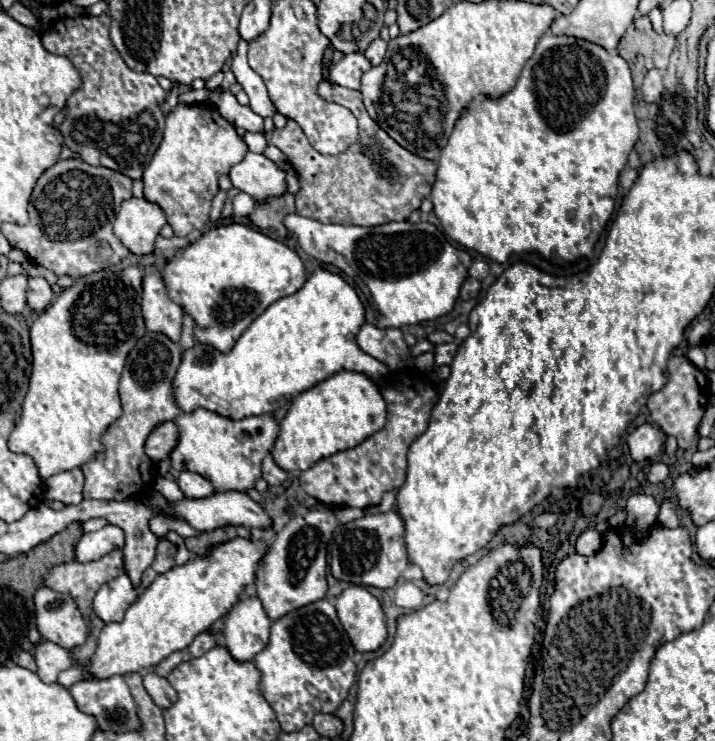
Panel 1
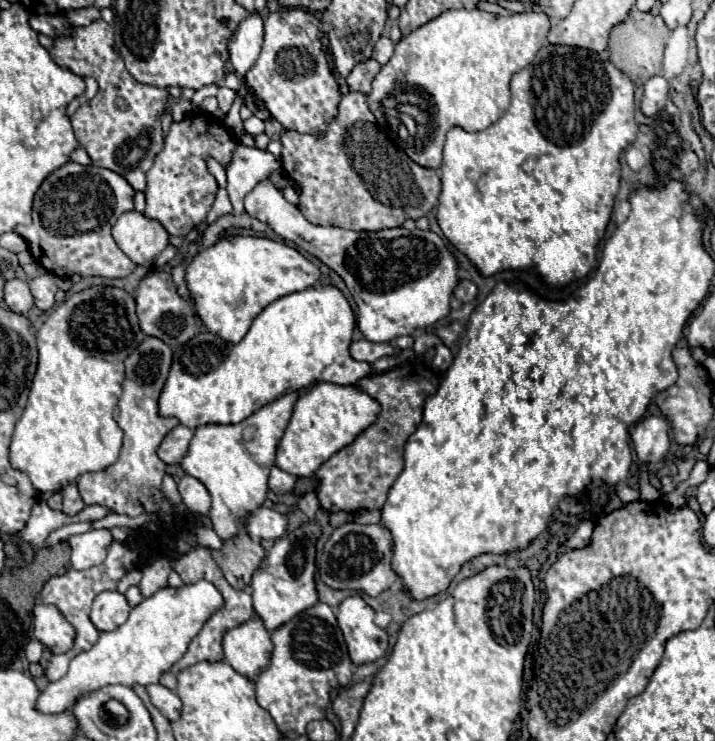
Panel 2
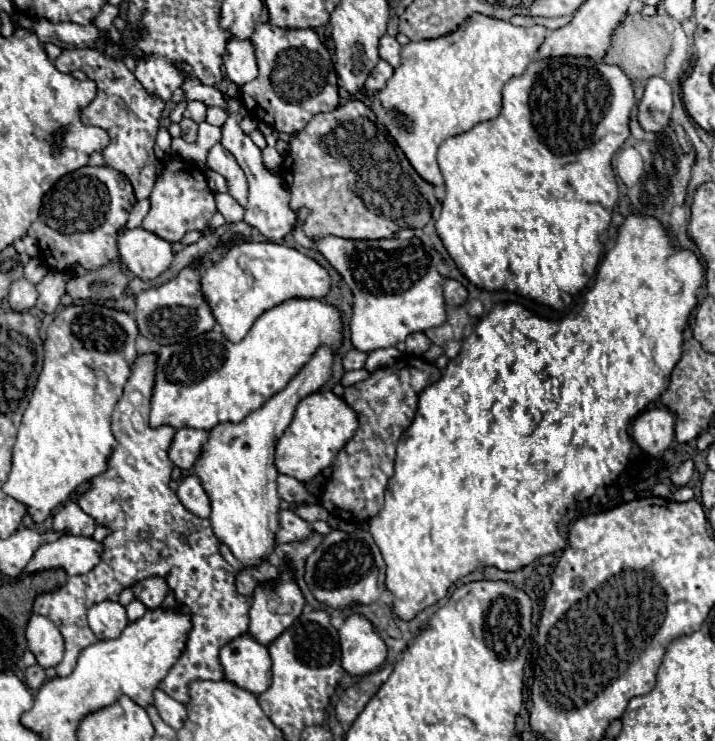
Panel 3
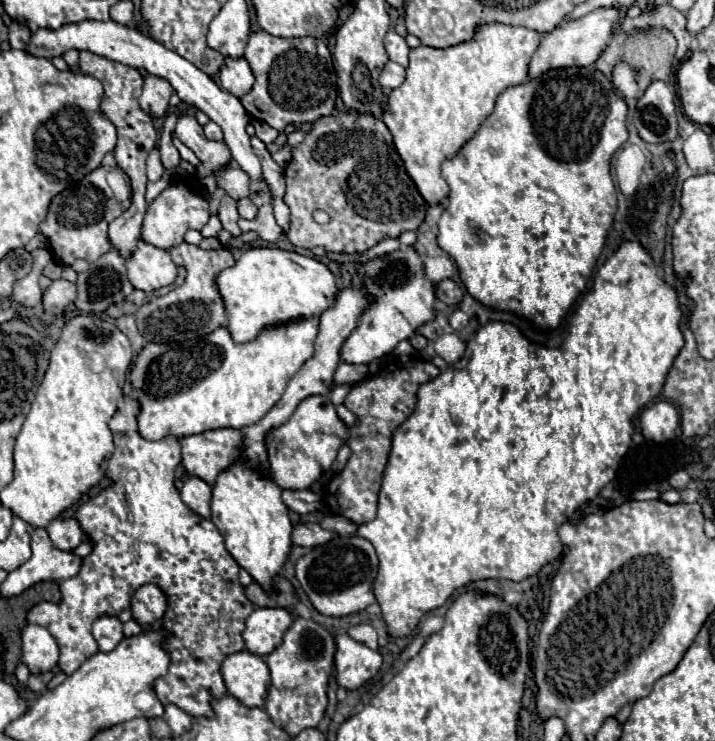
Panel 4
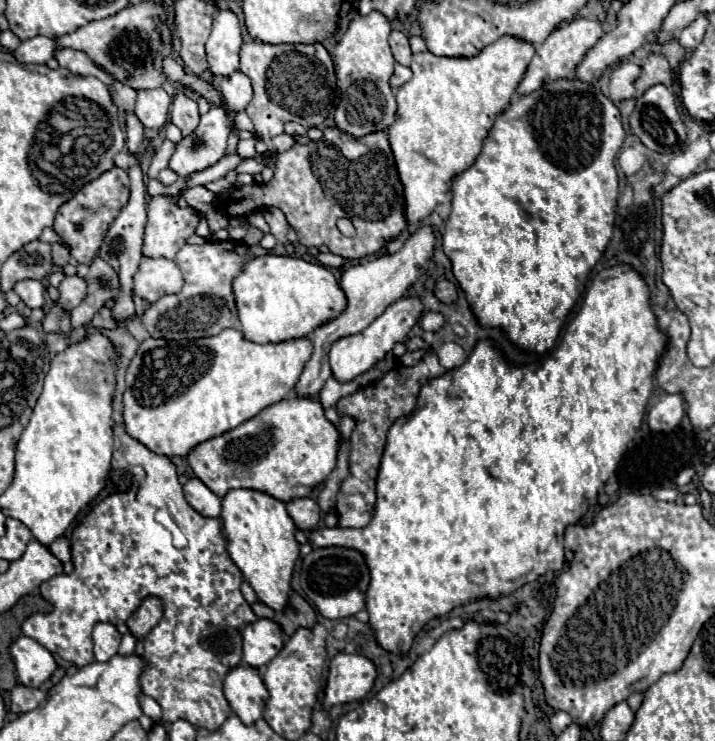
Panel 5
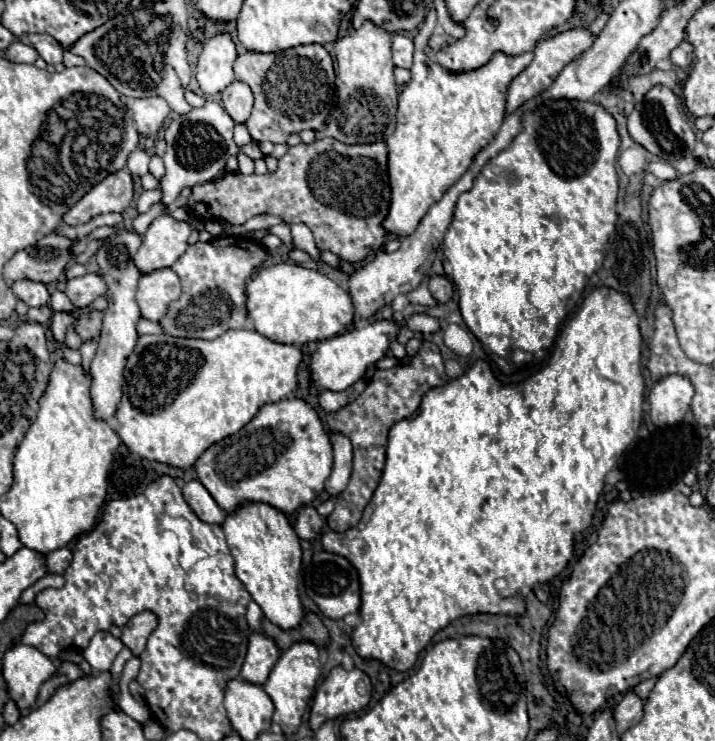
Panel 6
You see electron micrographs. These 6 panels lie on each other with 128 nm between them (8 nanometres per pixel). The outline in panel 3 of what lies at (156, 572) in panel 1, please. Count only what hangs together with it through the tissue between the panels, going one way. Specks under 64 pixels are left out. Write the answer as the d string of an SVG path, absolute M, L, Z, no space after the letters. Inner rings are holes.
M152 576L152 578L146 578L142 582L136 582L132 586L132 592L134 592L136 600L140 600L148 610L152 610L152 608L162 606L162 602L168 594L168 584L164 578Z

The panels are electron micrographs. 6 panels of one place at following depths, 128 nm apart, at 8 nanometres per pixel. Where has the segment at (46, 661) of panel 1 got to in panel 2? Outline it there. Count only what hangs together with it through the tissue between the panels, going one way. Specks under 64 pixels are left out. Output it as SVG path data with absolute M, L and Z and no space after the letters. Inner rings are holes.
M112 542L110 548L108 548L106 560L104 560L100 566L90 568L90 570L84 570L84 572L68 570L66 574L54 576L54 578L50 578L50 580L44 584L44 588L42 588L40 596L38 596L38 602L40 602L40 604L52 604L52 606L56 606L58 612L72 624L72 628L74 628L74 632L76 632L74 646L72 646L68 652L50 658L50 666L48 666L48 670L46 670L48 680L58 680L58 678L62 678L62 676L68 672L70 660L72 660L76 654L80 654L80 652L84 652L84 650L90 650L90 648L96 644L100 632L96 630L90 618L88 618L90 606L92 606L94 598L96 598L100 592L116 590L118 580L120 580L126 572L130 572L132 568L136 568L136 548L130 548L126 542Z

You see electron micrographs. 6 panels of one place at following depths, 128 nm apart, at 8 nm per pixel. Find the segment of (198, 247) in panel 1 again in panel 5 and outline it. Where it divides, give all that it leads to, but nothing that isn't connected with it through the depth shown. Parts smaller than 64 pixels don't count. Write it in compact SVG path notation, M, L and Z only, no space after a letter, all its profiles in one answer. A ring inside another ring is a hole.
M266 254L250 260L234 280L234 296L236 296L238 318L242 324L244 338L252 342L286 342L294 338L304 338L310 332L314 332L318 326L340 316L346 308L344 290L338 286L334 274L316 262L306 262L296 256Z

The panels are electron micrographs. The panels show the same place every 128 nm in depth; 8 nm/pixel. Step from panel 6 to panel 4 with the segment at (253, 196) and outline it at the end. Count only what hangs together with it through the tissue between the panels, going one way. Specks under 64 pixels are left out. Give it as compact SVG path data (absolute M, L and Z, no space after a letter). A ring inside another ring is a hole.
M344 112L316 120L304 142L292 148L292 160L284 170L284 178L284 204L292 212L288 238L296 248L324 246L326 252L364 252L384 238L398 238L406 230L416 230L426 214L426 202L406 174L402 160L392 144L392 134L382 120L366 114L360 116ZM314 210L324 210L330 216L330 222L314 222Z

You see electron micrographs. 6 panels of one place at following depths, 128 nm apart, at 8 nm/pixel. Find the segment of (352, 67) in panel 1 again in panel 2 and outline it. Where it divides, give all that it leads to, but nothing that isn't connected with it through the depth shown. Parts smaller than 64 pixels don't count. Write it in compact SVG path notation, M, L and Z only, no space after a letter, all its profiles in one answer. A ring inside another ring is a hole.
M366 60L364 64L358 64L350 76L346 78L350 90L356 90L356 92L362 92L362 94L368 94L372 90L372 80L376 76L376 72L380 72L380 64L376 64L376 60Z

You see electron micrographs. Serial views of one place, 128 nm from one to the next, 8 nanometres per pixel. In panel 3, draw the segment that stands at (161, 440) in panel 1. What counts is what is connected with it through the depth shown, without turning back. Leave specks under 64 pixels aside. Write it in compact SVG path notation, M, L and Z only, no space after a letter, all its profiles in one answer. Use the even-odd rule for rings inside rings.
M180 428L176 430L176 436L170 446L170 460L182 468L182 470L192 470L194 464L198 462L204 444L208 442L208 432L206 430L194 430L194 428Z

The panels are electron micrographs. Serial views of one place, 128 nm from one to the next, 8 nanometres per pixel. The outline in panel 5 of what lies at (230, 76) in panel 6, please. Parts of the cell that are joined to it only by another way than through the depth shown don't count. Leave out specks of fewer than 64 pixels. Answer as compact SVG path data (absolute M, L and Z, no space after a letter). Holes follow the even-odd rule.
M222 10L214 18L212 34L206 42L208 70L216 78L228 78L238 70L238 52L242 46L240 22L234 12Z

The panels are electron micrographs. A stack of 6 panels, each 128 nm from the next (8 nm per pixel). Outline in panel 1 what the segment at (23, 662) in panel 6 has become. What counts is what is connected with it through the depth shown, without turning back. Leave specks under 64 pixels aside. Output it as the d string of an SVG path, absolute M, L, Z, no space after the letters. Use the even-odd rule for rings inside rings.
M46 586L38 588L34 594L36 604L36 624L42 638L62 646L76 648L82 646L88 638L88 624L78 612L70 596L58 594Z

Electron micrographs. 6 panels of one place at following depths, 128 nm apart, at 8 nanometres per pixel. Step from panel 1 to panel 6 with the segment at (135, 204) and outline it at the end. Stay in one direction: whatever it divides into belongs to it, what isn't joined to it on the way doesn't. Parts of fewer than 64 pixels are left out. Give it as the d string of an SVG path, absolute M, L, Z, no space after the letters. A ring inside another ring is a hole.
M162 268L152 274L142 274L138 282L136 302L140 306L142 318L150 322L160 322L168 304L180 298L180 278L172 268Z

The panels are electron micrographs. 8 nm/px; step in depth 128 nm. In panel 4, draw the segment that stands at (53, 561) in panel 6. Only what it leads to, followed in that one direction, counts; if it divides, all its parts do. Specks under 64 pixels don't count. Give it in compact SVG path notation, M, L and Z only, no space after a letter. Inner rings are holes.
M56 518L46 530L48 530L52 544L64 552L74 550L84 540L84 532L80 530L80 524L74 518L72 520Z

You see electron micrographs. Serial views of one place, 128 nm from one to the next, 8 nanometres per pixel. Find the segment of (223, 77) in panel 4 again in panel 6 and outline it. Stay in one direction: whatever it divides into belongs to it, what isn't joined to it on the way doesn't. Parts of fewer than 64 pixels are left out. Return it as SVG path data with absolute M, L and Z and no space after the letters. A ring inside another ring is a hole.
M232 82L222 92L222 102L224 110L236 124L246 124L252 112L252 90L244 82Z

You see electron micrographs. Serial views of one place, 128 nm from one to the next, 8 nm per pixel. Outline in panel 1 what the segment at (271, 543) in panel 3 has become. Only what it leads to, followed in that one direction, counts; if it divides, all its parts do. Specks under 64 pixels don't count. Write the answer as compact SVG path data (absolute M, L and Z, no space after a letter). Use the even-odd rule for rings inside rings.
M200 408L192 414L180 414L174 422L180 428L180 440L170 454L172 468L204 476L212 482L214 492L236 488L236 492L246 494L248 490L252 490L256 486L256 480L262 478L262 460L274 448L274 442L280 434L280 422L272 414L230 420L216 412Z

